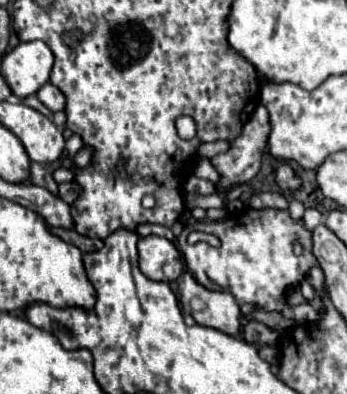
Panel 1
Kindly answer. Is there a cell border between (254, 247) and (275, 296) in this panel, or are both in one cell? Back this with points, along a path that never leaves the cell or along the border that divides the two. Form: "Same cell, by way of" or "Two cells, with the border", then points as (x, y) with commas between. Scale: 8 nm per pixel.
Same cell, by way of (259, 272)

